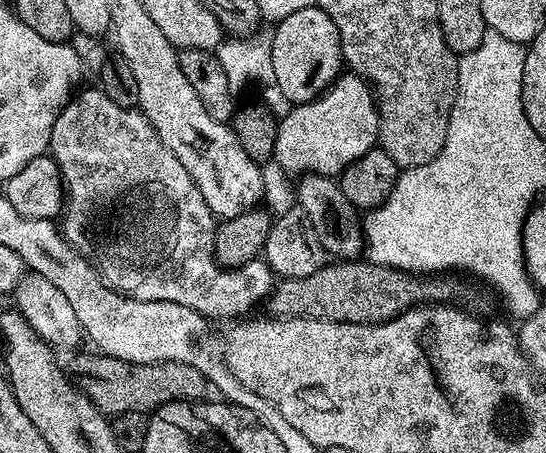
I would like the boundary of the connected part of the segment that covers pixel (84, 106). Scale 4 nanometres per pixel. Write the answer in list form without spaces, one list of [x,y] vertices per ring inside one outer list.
[[[102,89],[95,91],[83,91],[74,96],[68,102],[67,106],[59,112],[55,119],[55,124],[51,130],[51,145],[49,155],[54,159],[59,167],[59,173],[62,176],[62,186],[68,192],[71,191],[75,195],[83,195],[79,199],[79,215],[83,219],[75,220],[73,216],[64,214],[61,222],[61,232],[63,238],[73,241],[74,246],[89,260],[92,267],[95,268],[98,276],[102,279],[106,287],[113,288],[120,295],[127,295],[131,299],[137,301],[169,301],[177,305],[185,305],[189,309],[193,309],[197,313],[201,313],[203,318],[208,321],[214,319],[231,319],[238,320],[240,317],[247,317],[252,314],[251,311],[255,306],[262,304],[267,296],[271,294],[277,279],[273,274],[271,266],[265,261],[258,258],[251,259],[247,264],[240,267],[226,268],[220,266],[216,262],[214,254],[210,250],[198,251],[195,248],[195,235],[199,235],[203,231],[203,227],[214,228],[217,223],[216,216],[212,215],[211,210],[207,207],[207,202],[201,197],[201,193],[197,189],[197,185],[193,181],[193,177],[189,177],[189,173],[185,169],[185,165],[181,165],[181,161],[177,161],[177,157],[173,157],[173,153],[161,141],[161,137],[157,137],[157,133],[153,129],[153,125],[144,117],[142,111],[135,107],[122,107],[117,105],[117,101],[113,101],[106,95]]]

